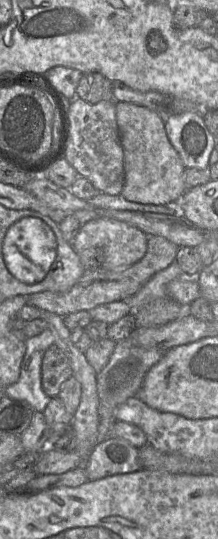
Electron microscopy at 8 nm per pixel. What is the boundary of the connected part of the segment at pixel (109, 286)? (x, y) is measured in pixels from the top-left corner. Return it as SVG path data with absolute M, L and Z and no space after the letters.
M148 235L148 249L145 256L129 268L116 272L105 269L85 270L77 283L67 292L43 291L29 295L28 303L40 310L56 313L62 317L78 311L91 311L93 308L133 296L156 273L170 266L179 251L179 246L159 235Z

